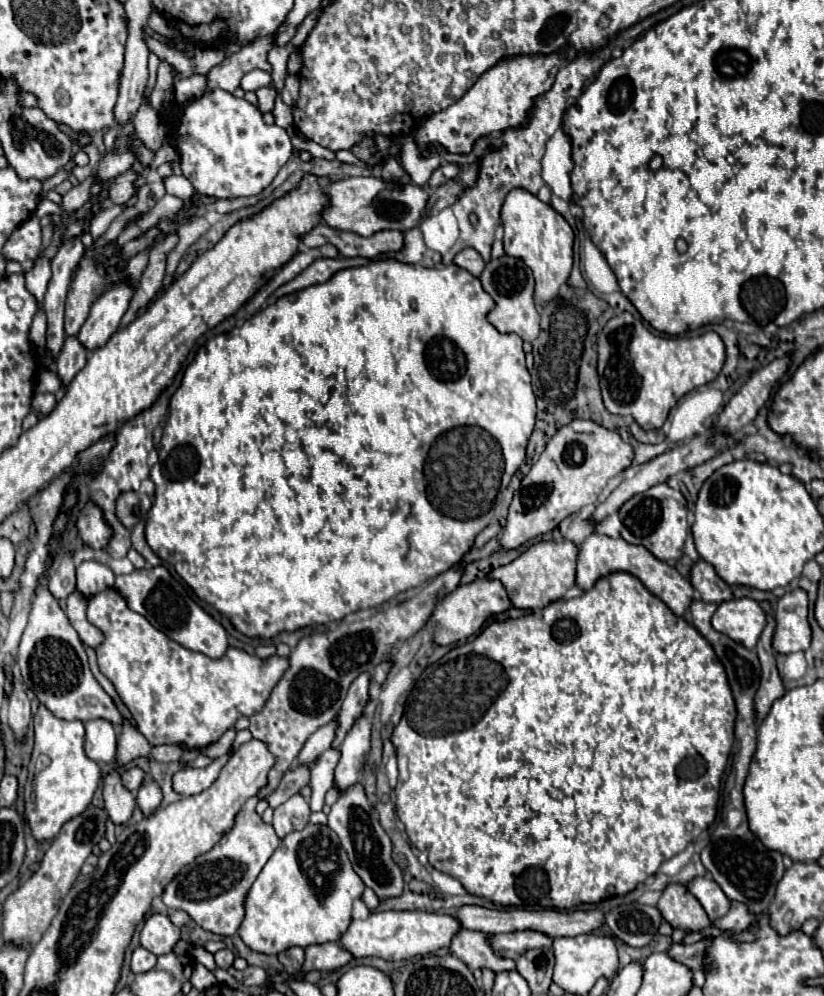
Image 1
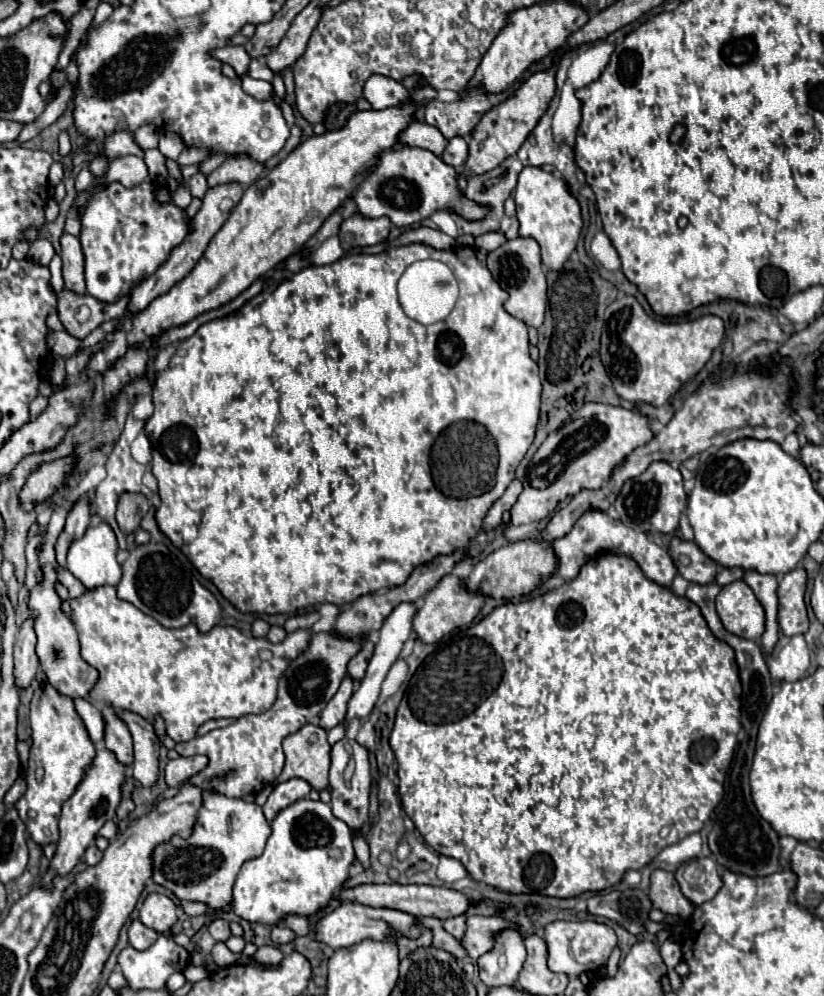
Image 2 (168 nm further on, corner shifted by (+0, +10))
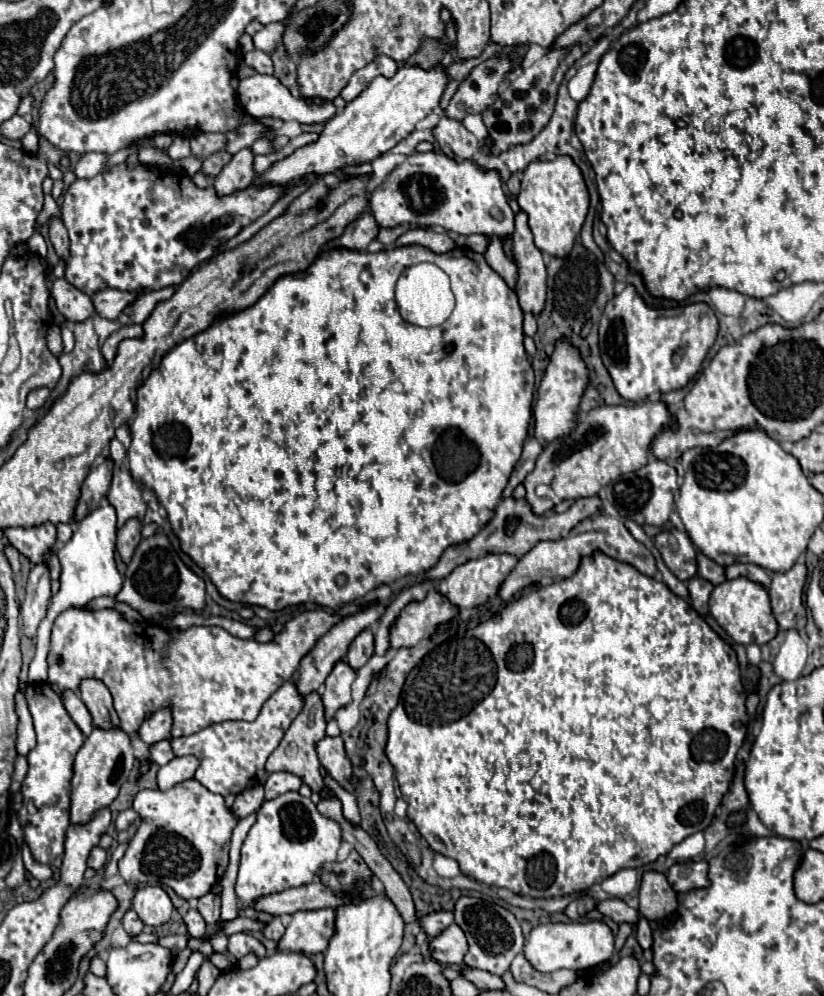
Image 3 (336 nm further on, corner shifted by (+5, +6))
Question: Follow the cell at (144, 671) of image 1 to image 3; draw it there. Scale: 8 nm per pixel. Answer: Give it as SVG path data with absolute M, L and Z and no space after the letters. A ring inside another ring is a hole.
M346 604L334 614L328 610L302 612L284 622L272 642L260 644L236 638L218 626L164 630L150 622L132 624L114 608L68 608L52 626L46 682L60 694L62 690L78 692L82 678L98 678L114 698L124 732L136 732L146 712L170 706L174 716L172 736L190 736L216 722L254 720L264 702L284 684L284 678L292 680L300 660L318 638L336 622L360 610L362 606L358 604Z

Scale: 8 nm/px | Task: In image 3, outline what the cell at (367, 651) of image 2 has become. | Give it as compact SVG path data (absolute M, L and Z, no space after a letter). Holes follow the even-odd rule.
M368 628L368 630L362 630L356 638L354 638L354 642L352 642L352 646L350 646L350 650L348 650L348 654L346 654L346 662L354 668L354 670L358 670L360 666L364 666L366 662L368 662L368 658L374 654L374 634L372 634L372 630Z

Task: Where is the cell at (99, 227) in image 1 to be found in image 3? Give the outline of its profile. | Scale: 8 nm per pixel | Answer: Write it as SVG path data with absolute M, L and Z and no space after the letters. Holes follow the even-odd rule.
M52 216L50 220L48 220L48 234L50 234L50 242L54 244L54 248L56 248L56 254L62 258L62 260L66 260L68 258L68 234L66 234L66 230L64 230L64 222L60 222L60 218L58 216Z

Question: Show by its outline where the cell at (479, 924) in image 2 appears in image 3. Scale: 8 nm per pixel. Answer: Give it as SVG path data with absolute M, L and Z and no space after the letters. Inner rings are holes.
M450 924L446 930L442 930L438 936L434 936L430 940L428 948L430 948L430 956L436 962L440 962L442 966L462 964L462 956L468 950L468 942L466 942L460 926Z

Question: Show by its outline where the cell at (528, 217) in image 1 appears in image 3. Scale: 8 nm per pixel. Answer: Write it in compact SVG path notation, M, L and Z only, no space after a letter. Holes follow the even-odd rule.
M560 156L554 160L536 160L530 162L522 172L522 190L518 194L520 210L524 210L530 220L530 230L534 234L534 242L542 252L552 256L568 256L580 228L584 224L590 196L580 168L568 156Z

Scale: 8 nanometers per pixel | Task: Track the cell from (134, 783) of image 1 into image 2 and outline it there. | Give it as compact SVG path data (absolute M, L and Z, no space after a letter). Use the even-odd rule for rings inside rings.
M107 706L103 708L105 718L105 744L109 750L113 750L117 762L131 768L133 766L133 742L127 726L117 718L115 708Z

